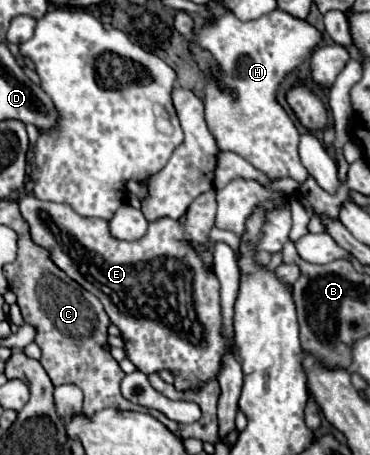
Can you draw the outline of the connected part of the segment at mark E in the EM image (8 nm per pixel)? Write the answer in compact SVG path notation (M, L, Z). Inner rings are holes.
M207 191L189 205L185 225L179 225L171 217L161 217L149 223L149 231L143 239L133 243L115 239L109 231L109 223L103 219L81 217L69 205L41 201L33 195L25 195L25 213L21 215L31 227L33 241L51 253L55 265L103 303L111 323L123 333L127 359L131 359L139 371L149 375L151 371L171 369L177 389L197 389L219 373L221 357L227 349L227 341L221 335L219 281L213 271L203 267L191 247L195 243L209 243L207 233L215 225L215 211L215 191Z

